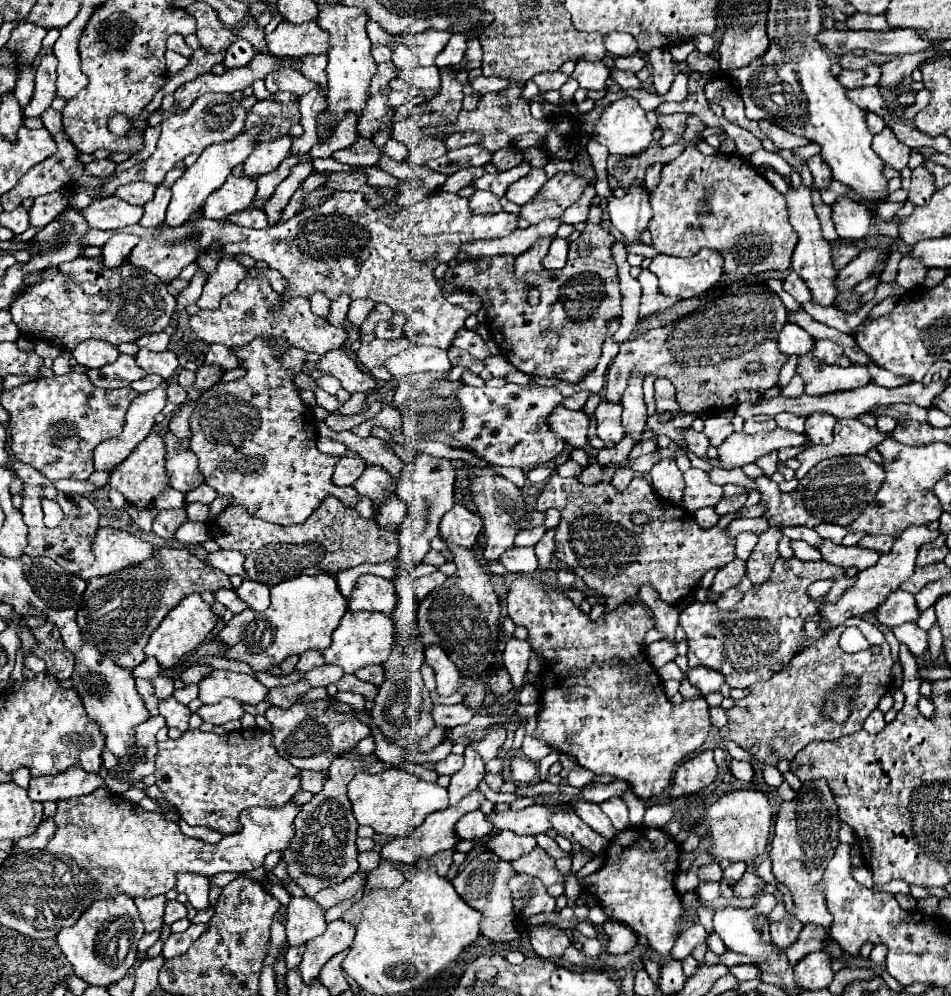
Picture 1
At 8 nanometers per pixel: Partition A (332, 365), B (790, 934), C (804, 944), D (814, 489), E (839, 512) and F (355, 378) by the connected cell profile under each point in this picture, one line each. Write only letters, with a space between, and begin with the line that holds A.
A F
B
C
D E

